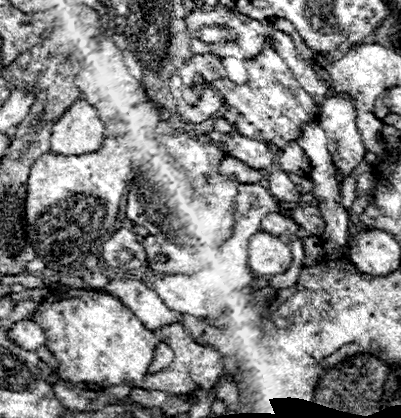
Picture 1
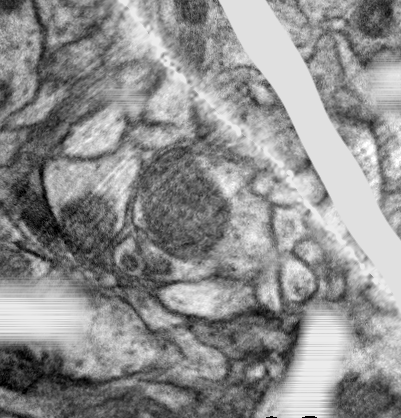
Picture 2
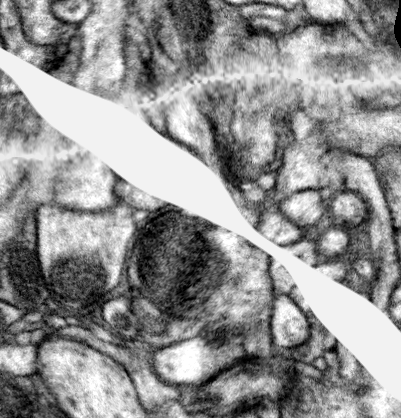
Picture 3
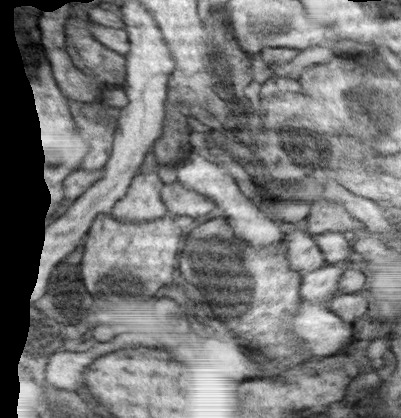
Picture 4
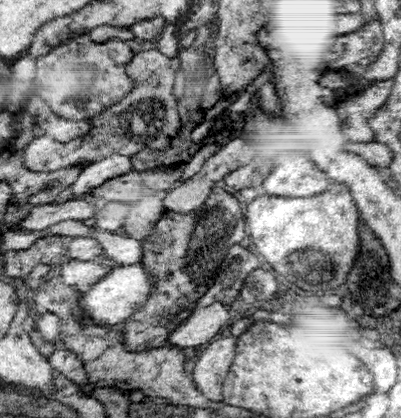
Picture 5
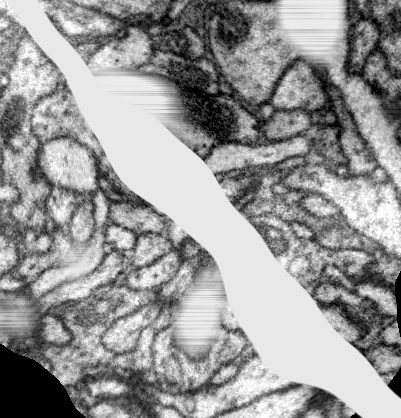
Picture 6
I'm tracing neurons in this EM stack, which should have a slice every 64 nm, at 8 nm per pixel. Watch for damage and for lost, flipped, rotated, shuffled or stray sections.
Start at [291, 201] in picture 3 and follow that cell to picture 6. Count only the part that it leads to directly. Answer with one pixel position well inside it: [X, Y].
[120, 238]

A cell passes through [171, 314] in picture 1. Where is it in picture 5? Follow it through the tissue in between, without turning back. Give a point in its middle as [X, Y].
[212, 364]

